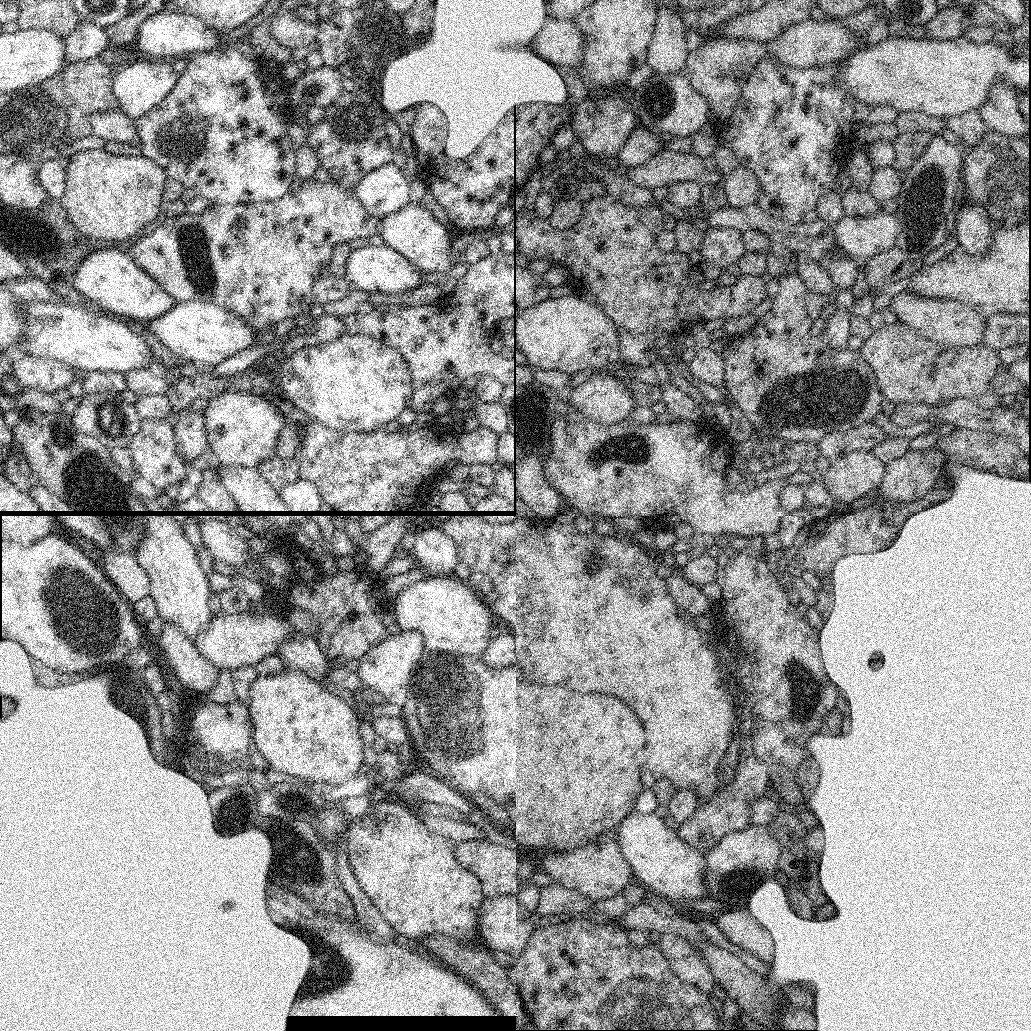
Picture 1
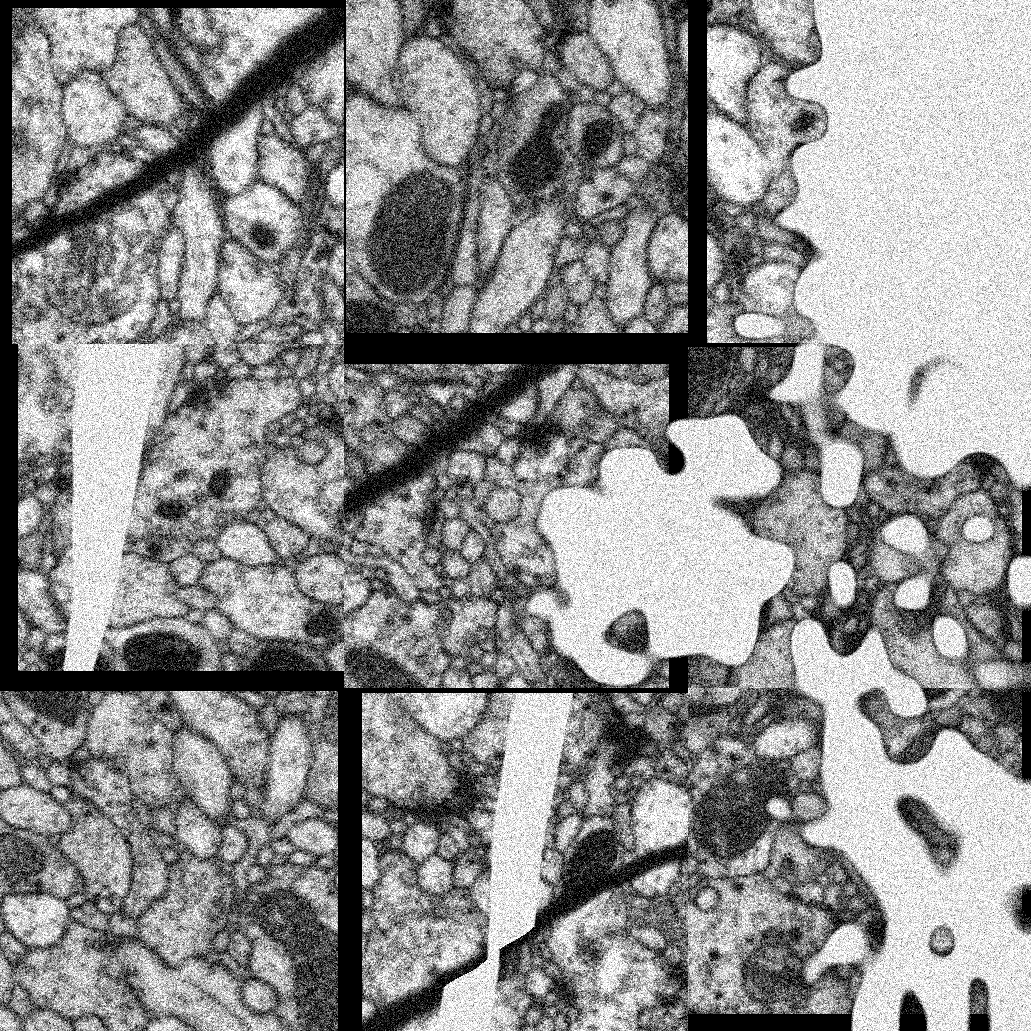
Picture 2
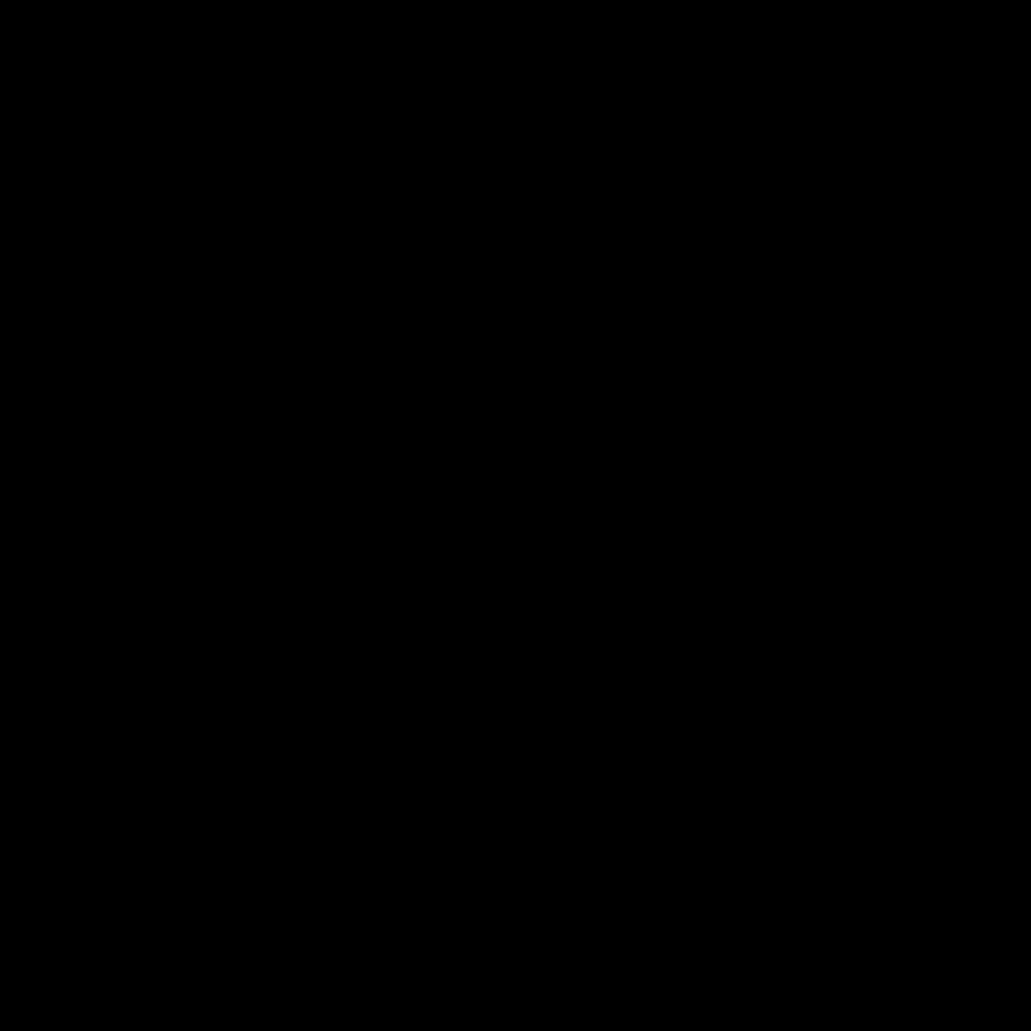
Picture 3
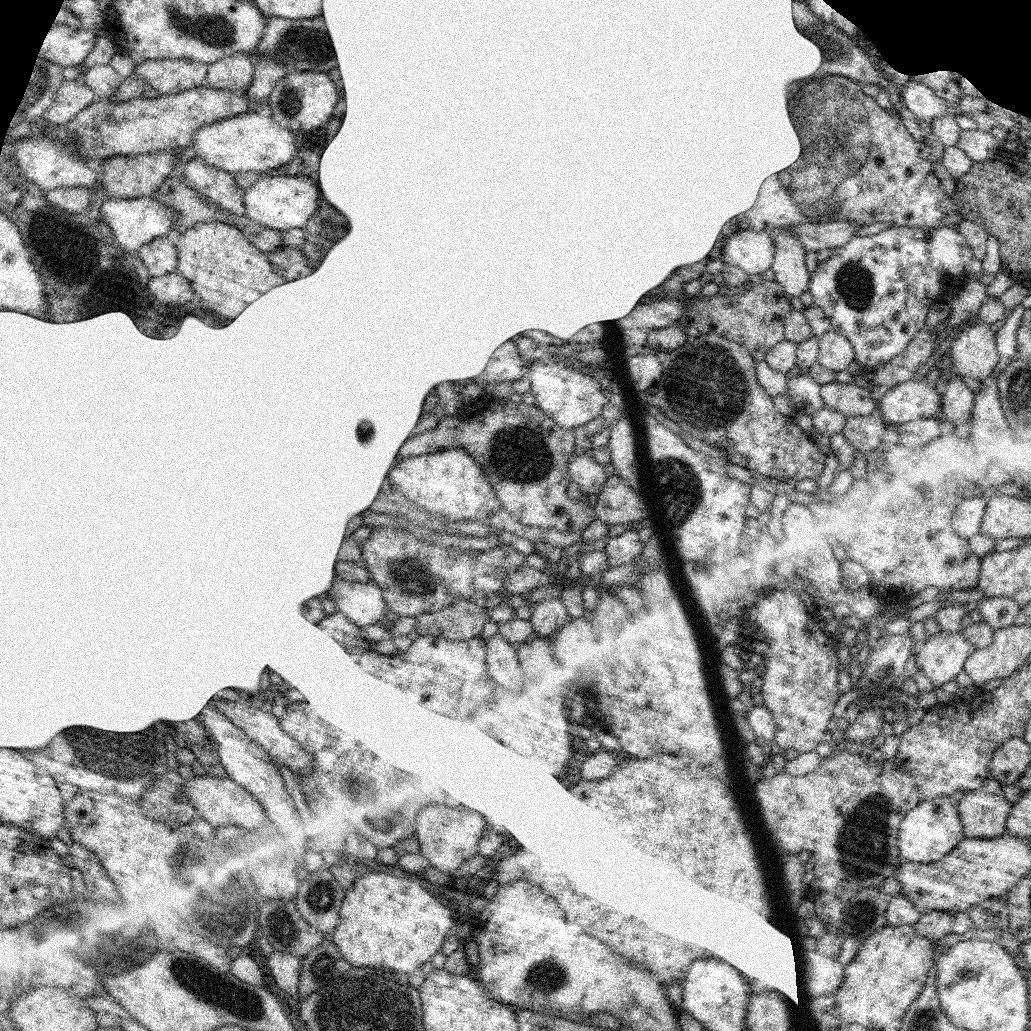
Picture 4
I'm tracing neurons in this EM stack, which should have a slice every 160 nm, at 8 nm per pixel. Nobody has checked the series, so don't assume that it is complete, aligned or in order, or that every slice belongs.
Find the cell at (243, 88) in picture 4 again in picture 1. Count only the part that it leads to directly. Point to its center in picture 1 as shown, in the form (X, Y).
(58, 16)

